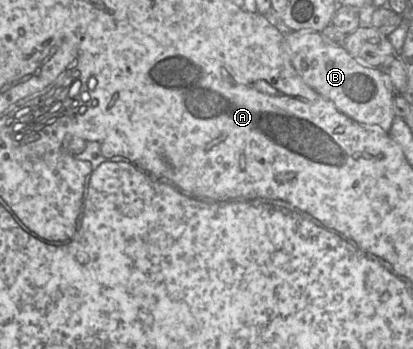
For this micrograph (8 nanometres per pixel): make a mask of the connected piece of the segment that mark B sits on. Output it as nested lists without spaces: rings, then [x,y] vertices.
[[[285,30],[284,39],[293,69],[309,88],[357,123],[389,134],[396,116],[395,96],[378,67],[371,67],[359,61],[343,46],[325,38],[321,32]]]

